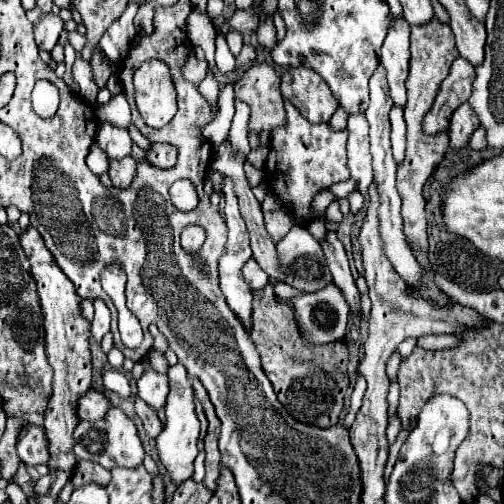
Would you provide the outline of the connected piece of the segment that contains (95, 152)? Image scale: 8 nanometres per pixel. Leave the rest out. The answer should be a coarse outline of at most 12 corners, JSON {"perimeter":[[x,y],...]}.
{"perimeter":[[95,144],[87,166],[97,174],[109,170],[107,154]]}

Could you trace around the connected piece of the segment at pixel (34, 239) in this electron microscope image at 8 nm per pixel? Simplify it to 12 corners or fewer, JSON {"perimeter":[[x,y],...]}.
{"perimeter":[[41,234],[21,246],[55,370],[45,410],[51,496],[77,464],[75,406],[91,388],[89,322]]}

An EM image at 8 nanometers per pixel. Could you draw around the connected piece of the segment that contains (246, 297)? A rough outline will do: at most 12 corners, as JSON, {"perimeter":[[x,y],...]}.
{"perimeter":[[223,180],[225,254],[219,284],[229,308],[251,330],[251,288],[241,268],[251,258],[249,232],[233,182]]}

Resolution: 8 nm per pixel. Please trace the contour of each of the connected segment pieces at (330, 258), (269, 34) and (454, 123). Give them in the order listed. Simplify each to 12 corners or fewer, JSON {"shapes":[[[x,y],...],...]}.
{"shapes":[[[337,232],[319,244],[333,282],[351,310],[359,310],[359,290]],[[271,18],[257,28],[257,40],[267,52],[277,46]],[[461,104],[451,116],[451,146],[461,148],[477,130],[477,114]]]}

